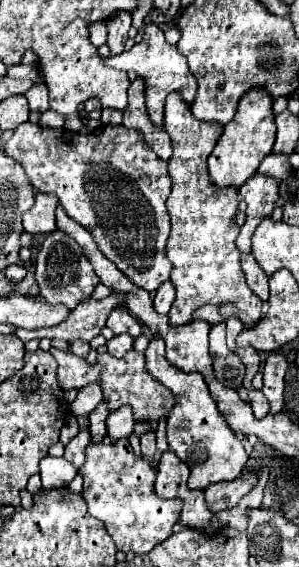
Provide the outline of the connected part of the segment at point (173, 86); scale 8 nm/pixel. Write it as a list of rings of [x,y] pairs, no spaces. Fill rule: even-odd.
[[[148,25],[146,31],[144,31],[142,43],[136,43],[130,51],[126,51],[126,53],[122,53],[118,57],[110,57],[108,65],[114,67],[114,69],[134,71],[138,77],[144,79],[144,85],[146,85],[146,109],[148,109],[148,115],[150,115],[154,127],[162,127],[162,123],[164,123],[164,103],[166,103],[166,97],[172,91],[178,91],[188,105],[194,101],[194,95],[196,95],[196,89],[198,89],[196,79],[188,71],[188,63],[178,53],[178,49],[166,43],[164,33],[160,31],[158,25]]]

